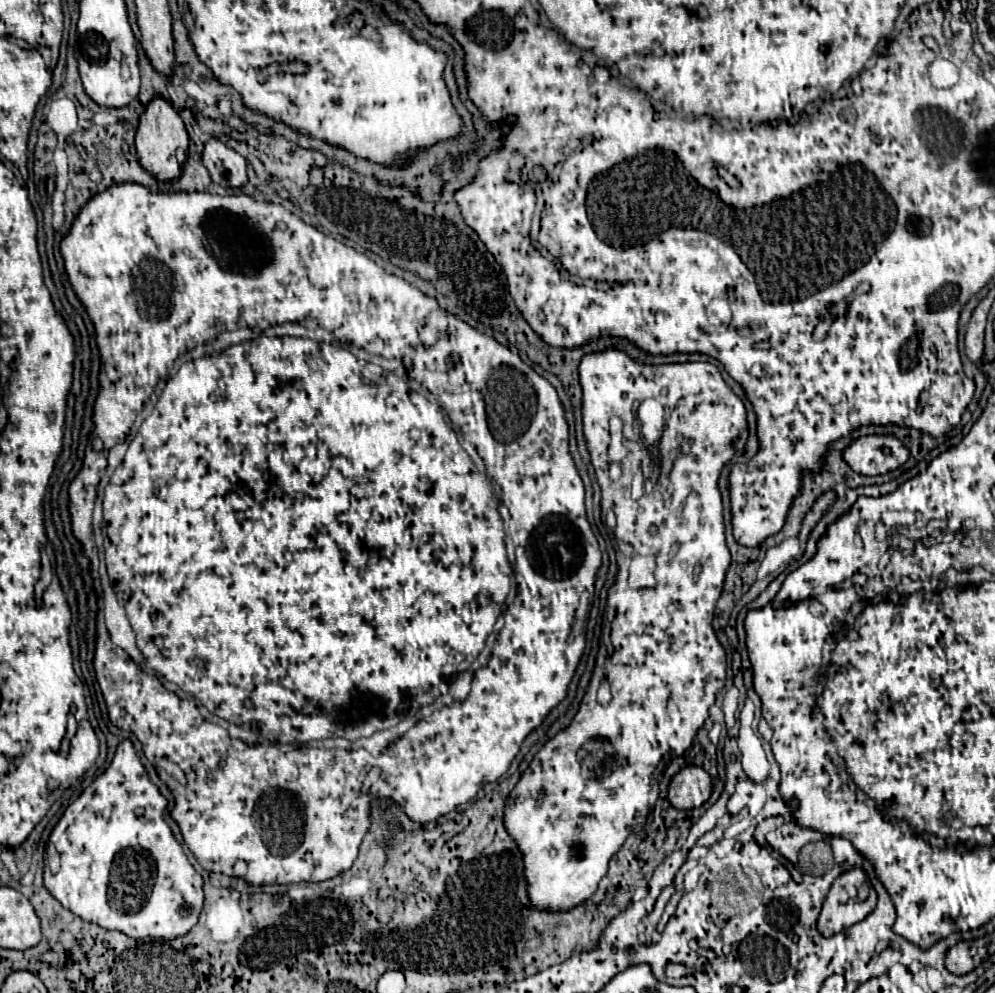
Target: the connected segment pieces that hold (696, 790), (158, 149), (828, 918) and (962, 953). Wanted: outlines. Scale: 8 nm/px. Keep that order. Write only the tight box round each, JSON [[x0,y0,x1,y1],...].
[[668,766,712,810],[136,96,188,182],[818,866,876,936],[946,942,975,974]]

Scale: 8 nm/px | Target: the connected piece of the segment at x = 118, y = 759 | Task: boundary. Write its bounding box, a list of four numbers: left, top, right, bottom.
[44,740,204,940]

